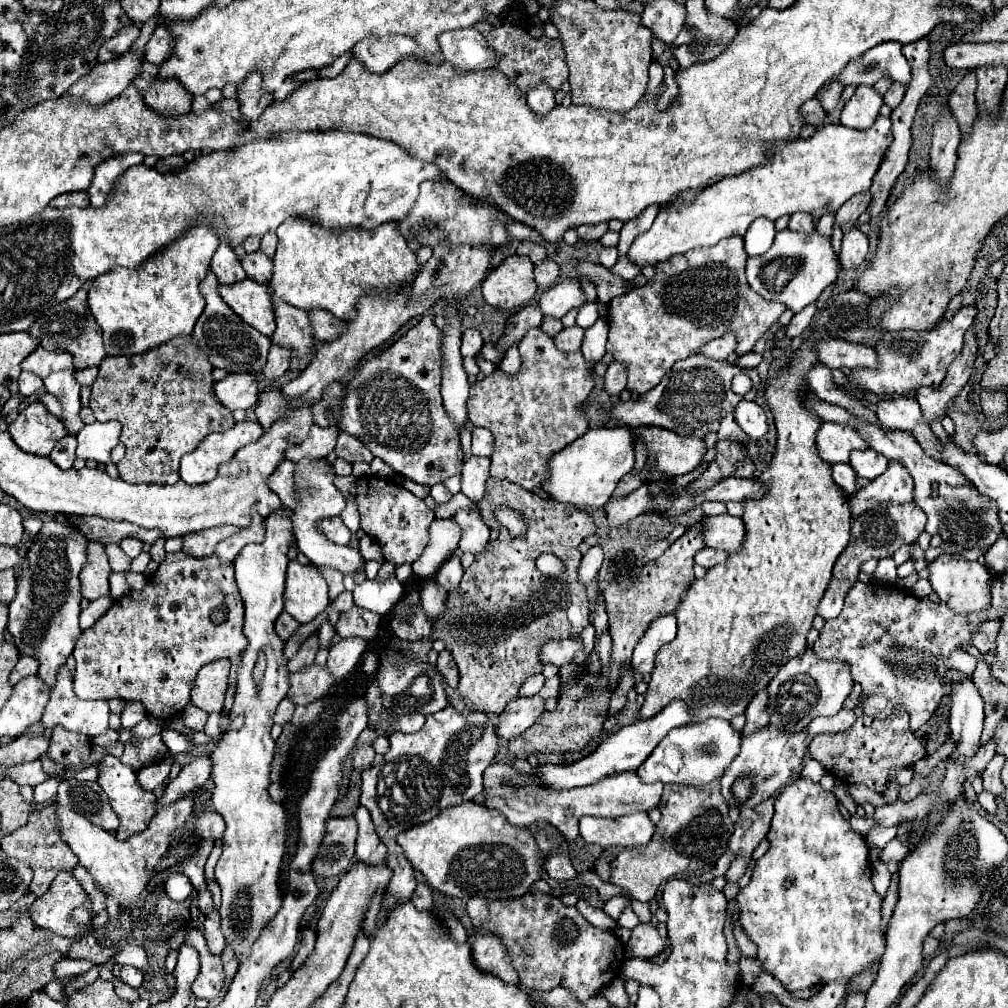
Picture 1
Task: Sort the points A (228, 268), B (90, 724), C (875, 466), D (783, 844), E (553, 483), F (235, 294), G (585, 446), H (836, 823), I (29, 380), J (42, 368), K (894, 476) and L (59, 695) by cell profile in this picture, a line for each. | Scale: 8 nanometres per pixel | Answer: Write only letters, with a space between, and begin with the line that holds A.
A
B L
C
D H
E G
F
I
J
K

